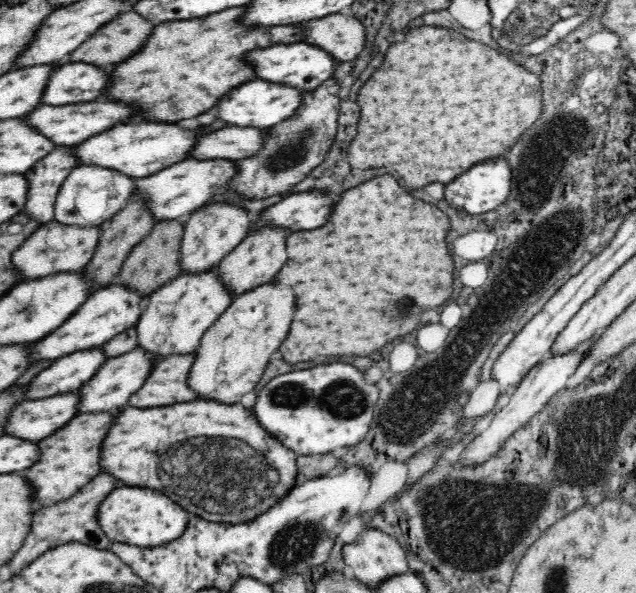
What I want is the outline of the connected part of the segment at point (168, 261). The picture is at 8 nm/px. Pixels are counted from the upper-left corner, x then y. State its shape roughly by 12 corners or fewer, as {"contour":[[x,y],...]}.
{"contour":[[158,222],[117,280],[140,296],[181,274],[184,225]]}

